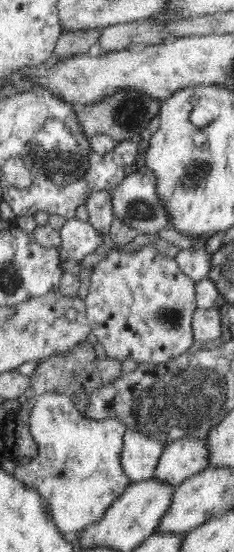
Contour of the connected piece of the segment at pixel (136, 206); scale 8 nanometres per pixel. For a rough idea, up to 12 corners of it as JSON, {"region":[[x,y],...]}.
{"region":[[136,171],[113,189],[114,217],[140,233],[170,227],[156,179]]}

